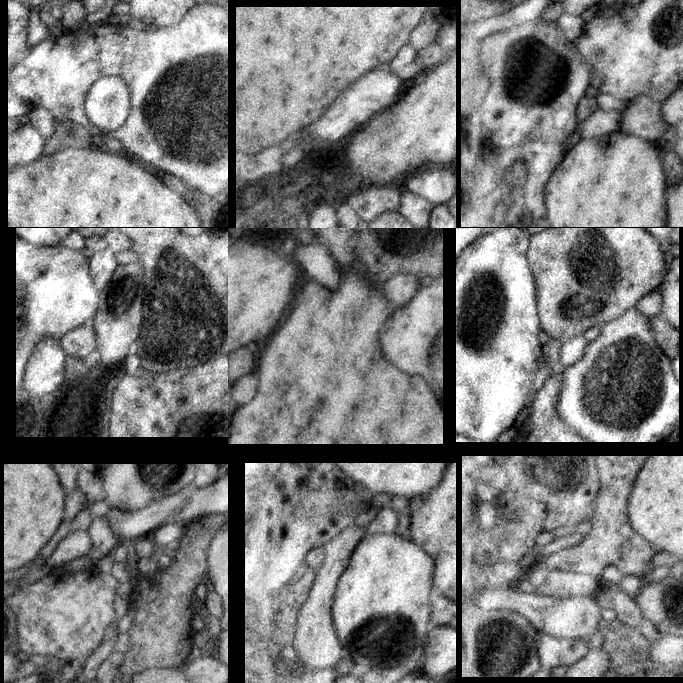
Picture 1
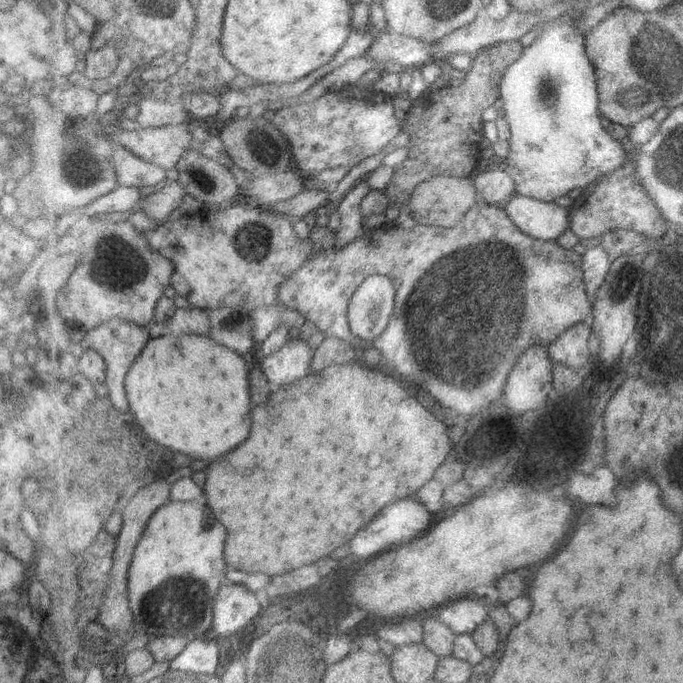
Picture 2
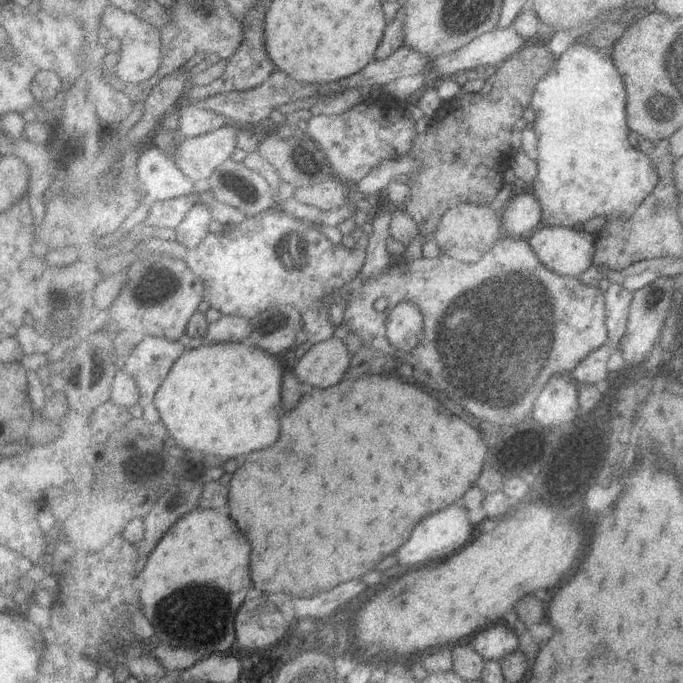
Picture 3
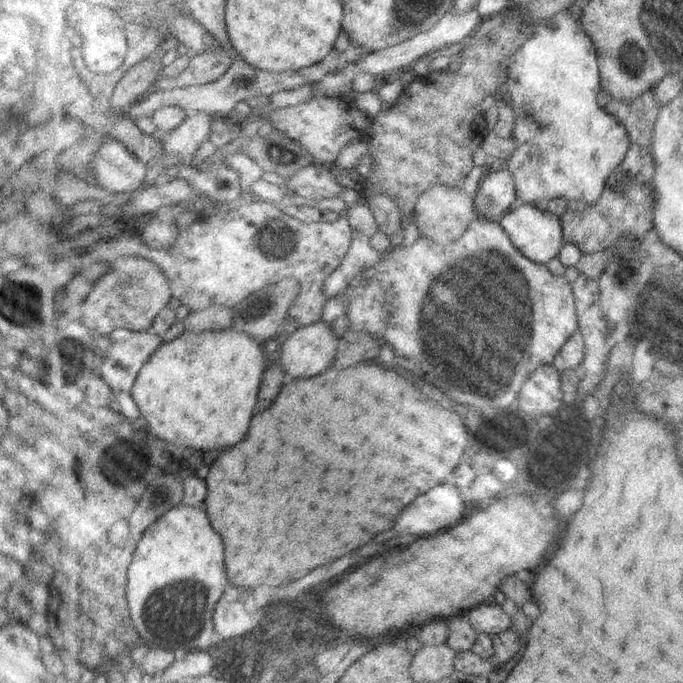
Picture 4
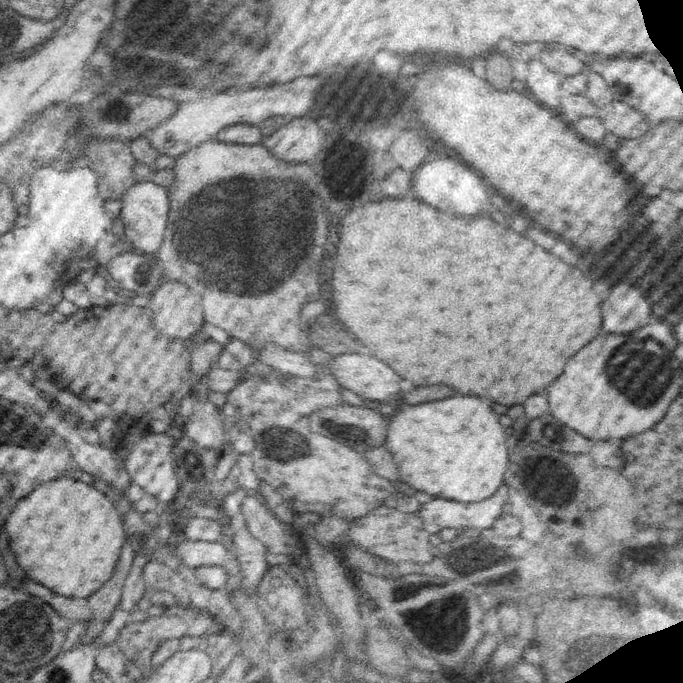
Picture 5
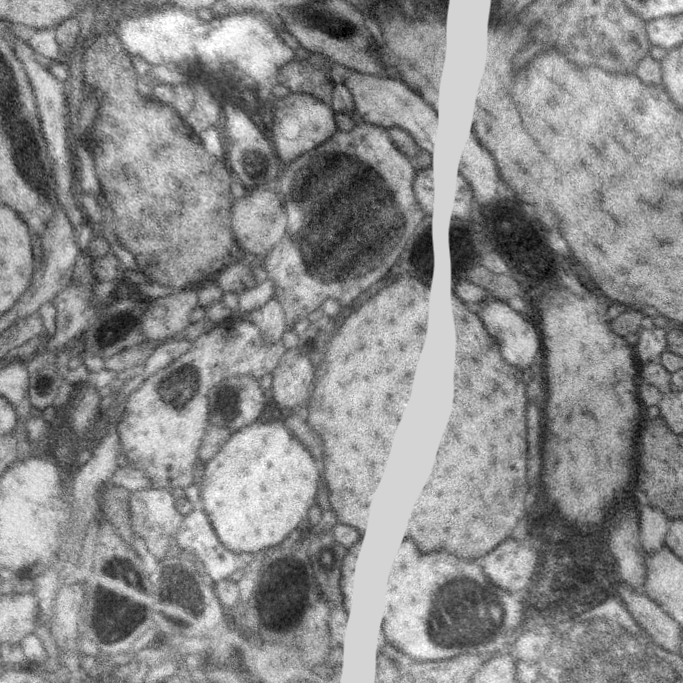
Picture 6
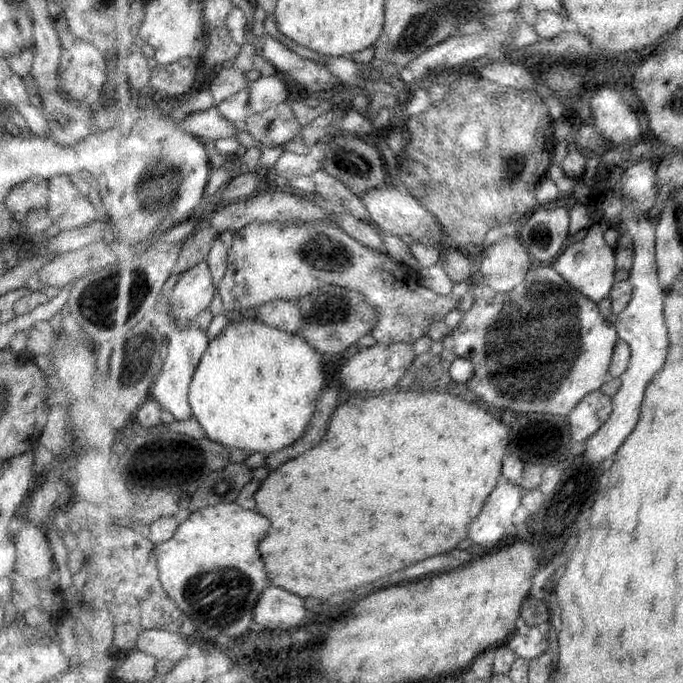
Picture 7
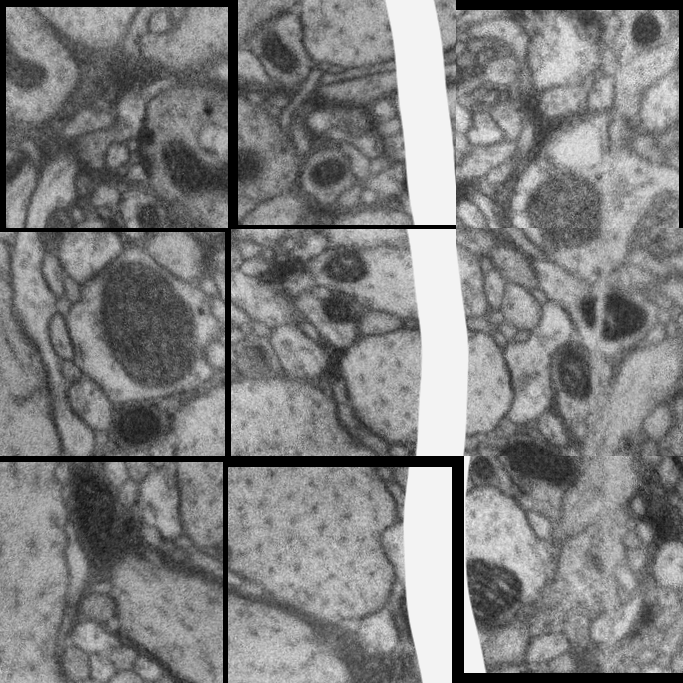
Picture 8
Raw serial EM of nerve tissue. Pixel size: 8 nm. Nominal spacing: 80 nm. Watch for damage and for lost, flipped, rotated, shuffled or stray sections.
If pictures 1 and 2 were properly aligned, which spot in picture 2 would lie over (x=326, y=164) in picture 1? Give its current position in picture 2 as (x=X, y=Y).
(x=346, y=585)

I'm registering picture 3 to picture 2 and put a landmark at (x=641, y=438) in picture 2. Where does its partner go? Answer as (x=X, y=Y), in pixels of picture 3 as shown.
(x=657, y=448)

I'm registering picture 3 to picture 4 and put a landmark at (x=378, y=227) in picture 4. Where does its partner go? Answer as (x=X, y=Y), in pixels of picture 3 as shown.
(x=397, y=249)

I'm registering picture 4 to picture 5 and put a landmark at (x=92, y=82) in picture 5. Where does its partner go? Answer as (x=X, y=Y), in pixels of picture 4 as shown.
(x=661, y=254)

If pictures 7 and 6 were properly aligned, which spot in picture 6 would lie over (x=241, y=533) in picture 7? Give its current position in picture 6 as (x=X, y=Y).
(x=409, y=562)

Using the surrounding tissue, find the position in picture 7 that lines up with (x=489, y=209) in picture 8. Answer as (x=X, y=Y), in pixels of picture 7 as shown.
(x=228, y=178)

